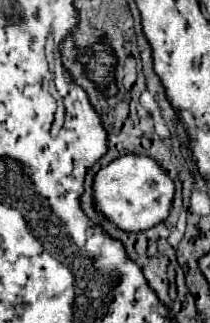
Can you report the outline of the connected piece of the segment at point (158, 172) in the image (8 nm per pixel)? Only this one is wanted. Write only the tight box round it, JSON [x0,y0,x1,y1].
[93,155,175,231]

